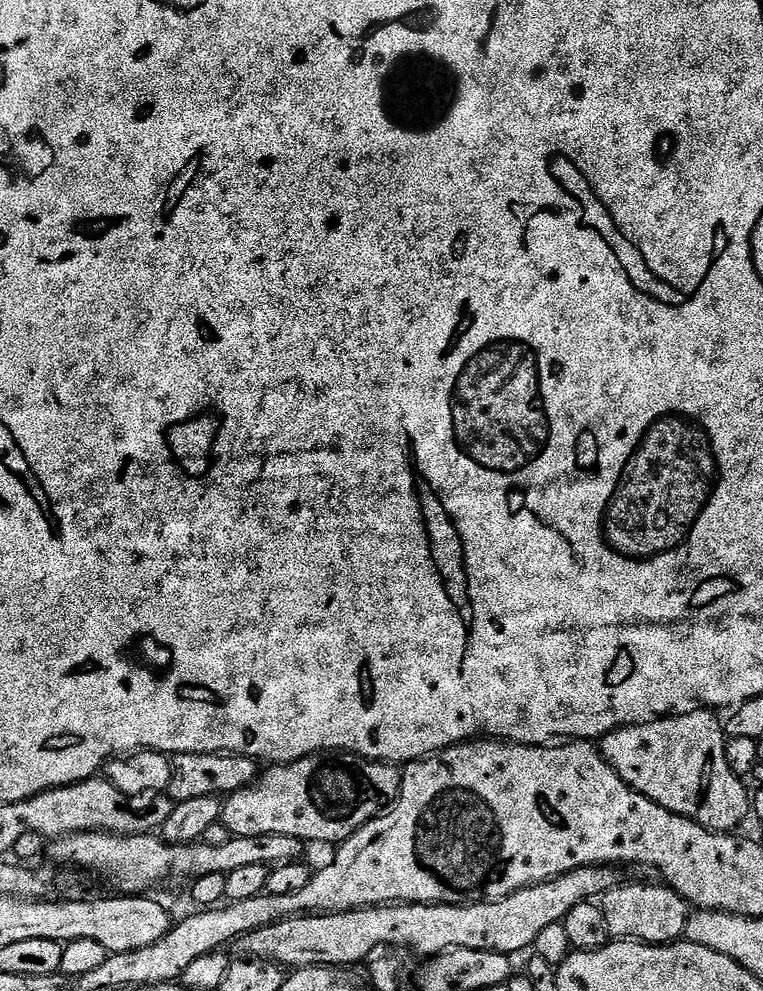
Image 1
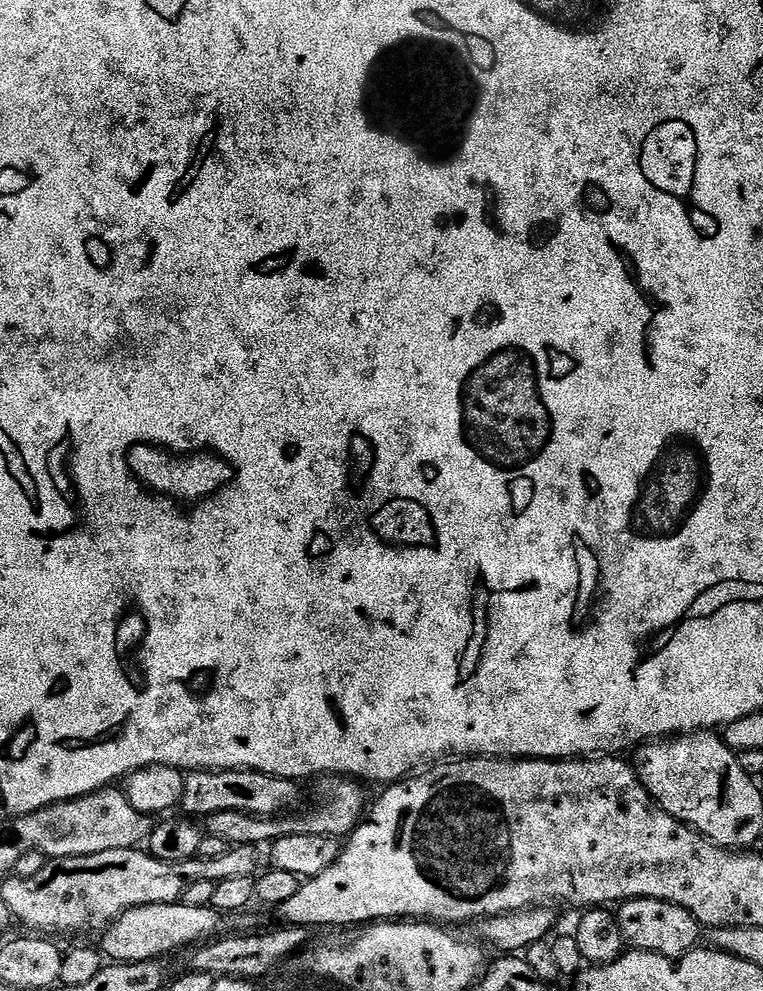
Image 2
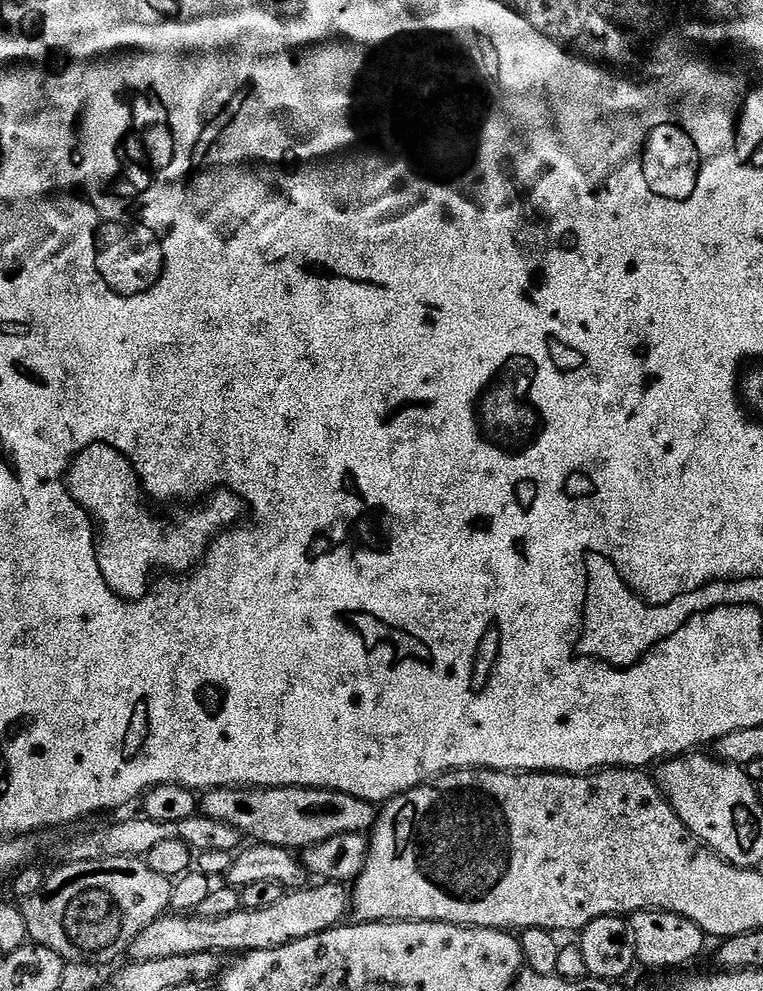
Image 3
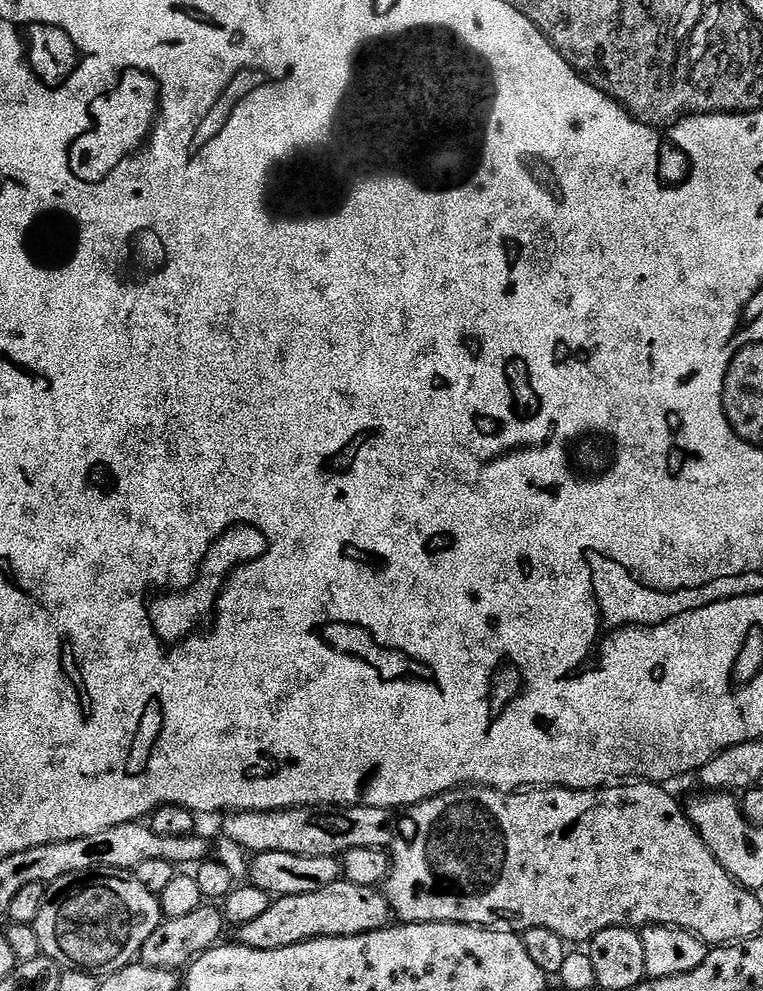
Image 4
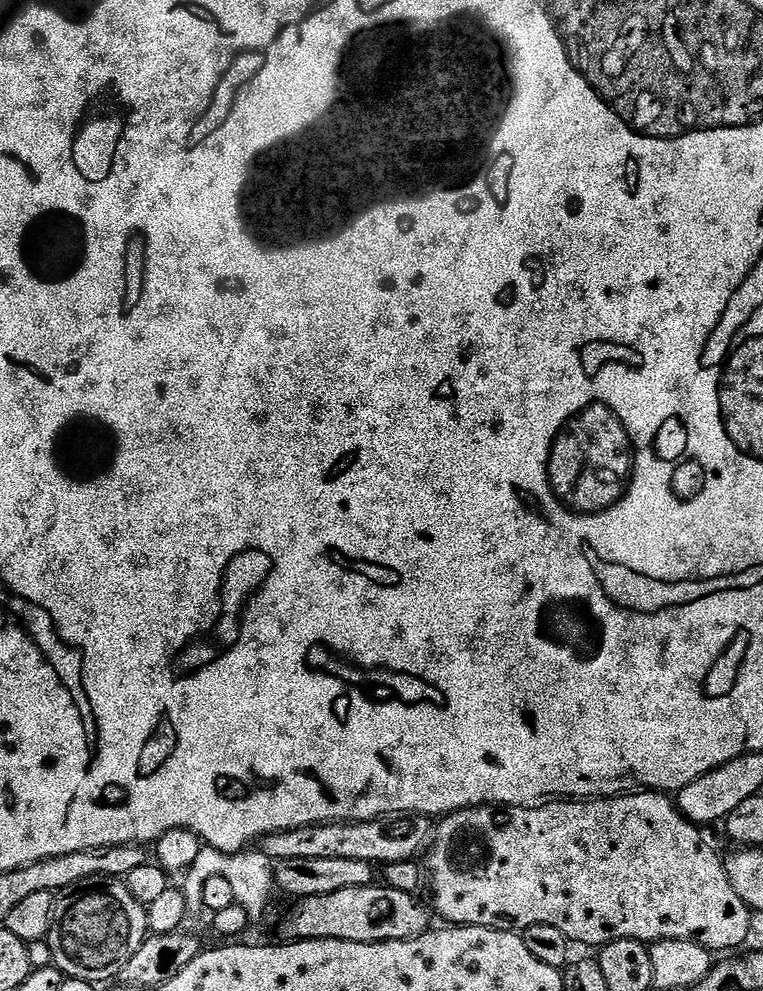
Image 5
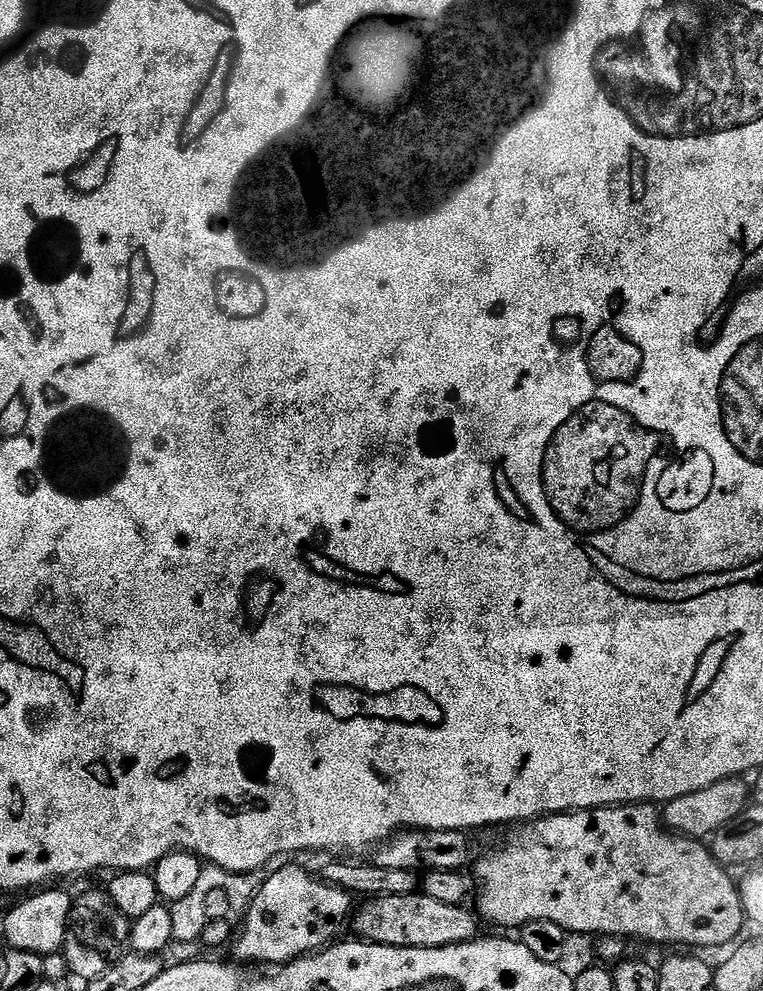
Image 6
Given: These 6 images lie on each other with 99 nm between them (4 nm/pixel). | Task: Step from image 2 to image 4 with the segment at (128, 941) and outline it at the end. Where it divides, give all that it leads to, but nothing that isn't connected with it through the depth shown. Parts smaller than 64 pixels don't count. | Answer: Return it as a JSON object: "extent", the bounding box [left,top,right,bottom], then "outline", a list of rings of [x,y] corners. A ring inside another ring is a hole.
{"extent":[235,878,394,950],"outline":[[[343,878],[310,894],[281,896],[269,903],[259,918],[239,925],[235,939],[252,950],[283,950],[286,946],[331,936],[357,936],[382,930],[393,923],[394,913],[383,891],[358,886]]]}

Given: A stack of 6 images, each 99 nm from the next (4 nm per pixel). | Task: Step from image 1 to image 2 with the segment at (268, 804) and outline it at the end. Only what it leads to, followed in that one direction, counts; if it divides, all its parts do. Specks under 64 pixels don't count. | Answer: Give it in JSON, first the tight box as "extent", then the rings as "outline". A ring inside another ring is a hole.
{"extent":[207,774,365,846],"outline":[[[331,774],[319,777],[315,781],[315,784],[316,789],[313,790],[312,796],[316,801],[313,802],[312,809],[301,820],[257,818],[255,816],[245,816],[242,812],[223,812],[222,814],[214,814],[207,817],[207,835],[214,838],[222,838],[222,842],[226,842],[230,846],[239,846],[242,844],[256,846],[259,845],[259,840],[271,842],[280,836],[292,836],[296,832],[309,832],[310,834],[322,834],[323,836],[334,836],[337,838],[347,837],[365,815],[365,785],[352,778]]]}

